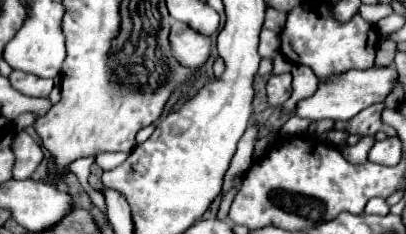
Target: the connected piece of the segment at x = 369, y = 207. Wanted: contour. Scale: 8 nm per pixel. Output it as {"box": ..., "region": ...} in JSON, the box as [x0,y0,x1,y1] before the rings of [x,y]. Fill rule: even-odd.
{"box":[366,197,388,215],"region":[[[374,197],[374,199],[370,199],[368,203],[366,203],[366,213],[368,215],[384,215],[384,213],[388,213],[388,205],[384,203],[384,199],[380,199],[380,197]]]}

